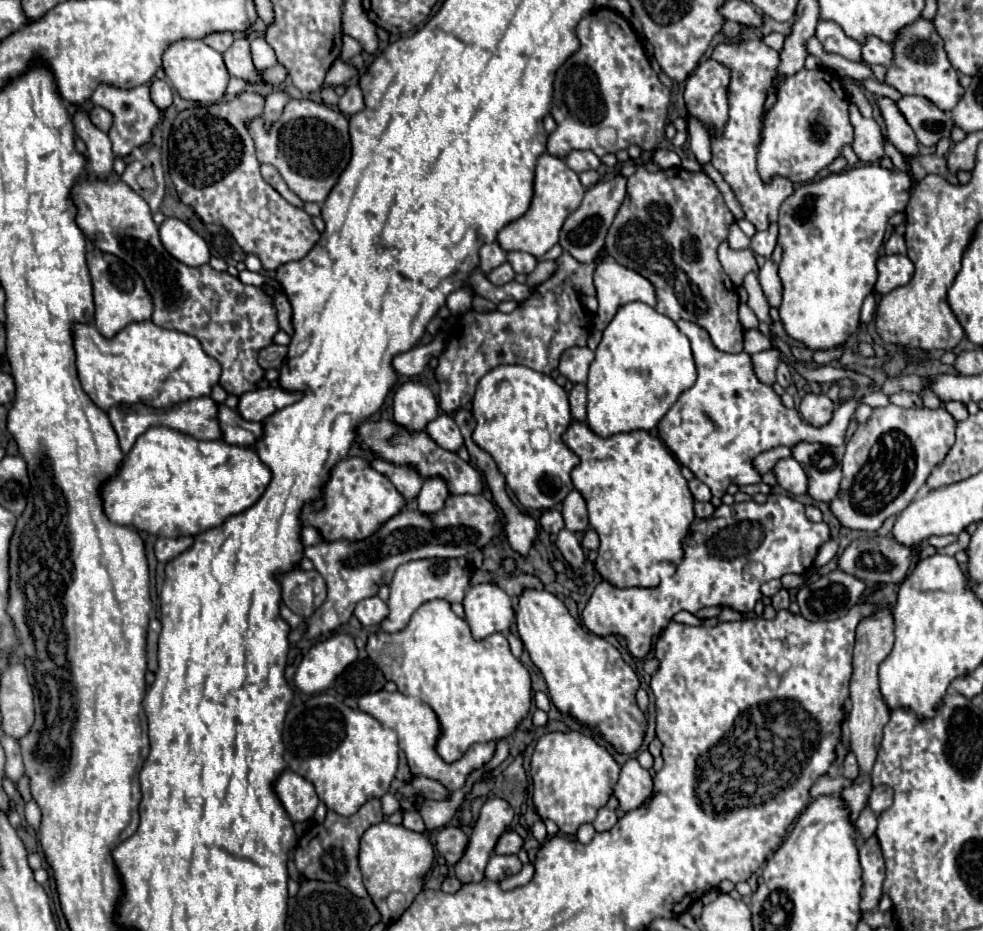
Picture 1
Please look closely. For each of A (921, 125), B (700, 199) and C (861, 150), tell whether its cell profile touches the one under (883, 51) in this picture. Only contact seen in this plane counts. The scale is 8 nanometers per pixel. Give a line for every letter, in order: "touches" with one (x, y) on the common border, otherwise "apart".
A: apart
B: apart
C: apart

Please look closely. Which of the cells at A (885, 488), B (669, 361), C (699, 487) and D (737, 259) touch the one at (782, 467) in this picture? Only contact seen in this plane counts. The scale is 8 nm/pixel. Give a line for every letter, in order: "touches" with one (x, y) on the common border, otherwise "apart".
A: apart
B: apart
C: apart
D: apart

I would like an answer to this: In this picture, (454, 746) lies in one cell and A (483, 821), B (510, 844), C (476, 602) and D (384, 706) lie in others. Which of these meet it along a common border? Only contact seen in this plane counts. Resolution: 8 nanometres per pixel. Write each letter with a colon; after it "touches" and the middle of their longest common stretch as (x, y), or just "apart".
A: apart
B: apart
C: touches (484, 637)
D: touches (438, 726)

